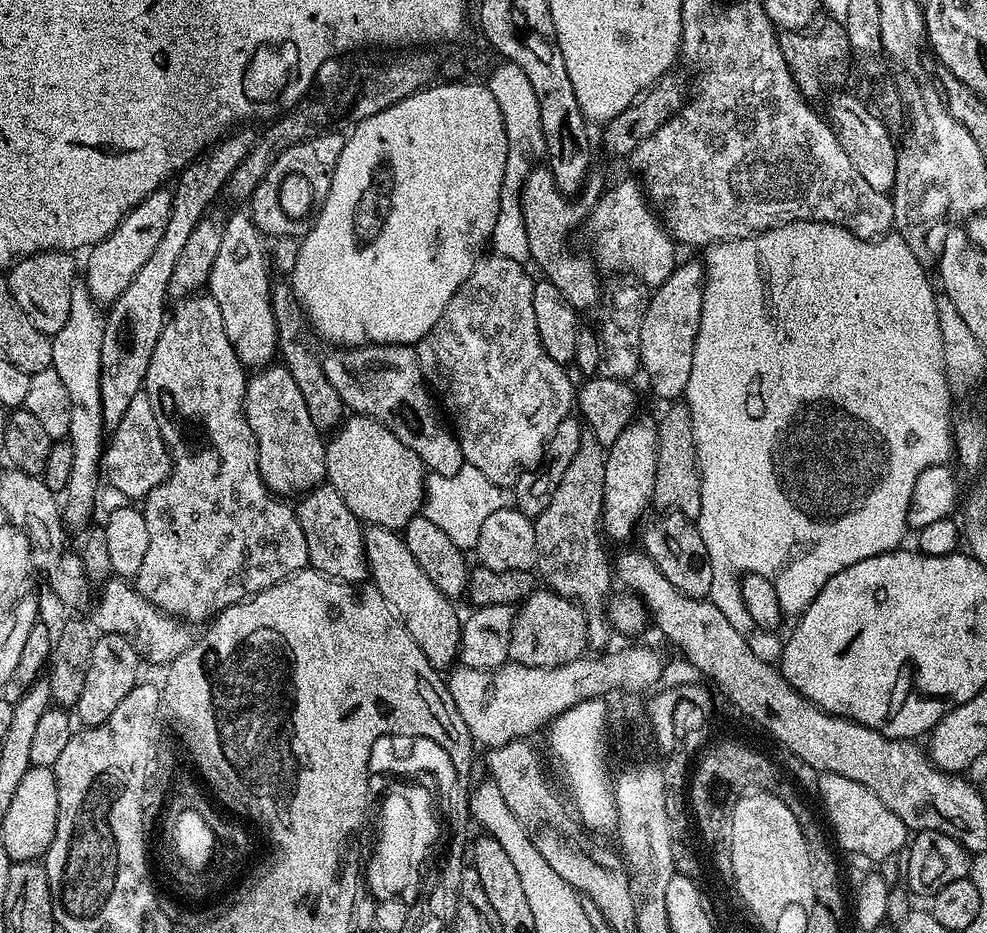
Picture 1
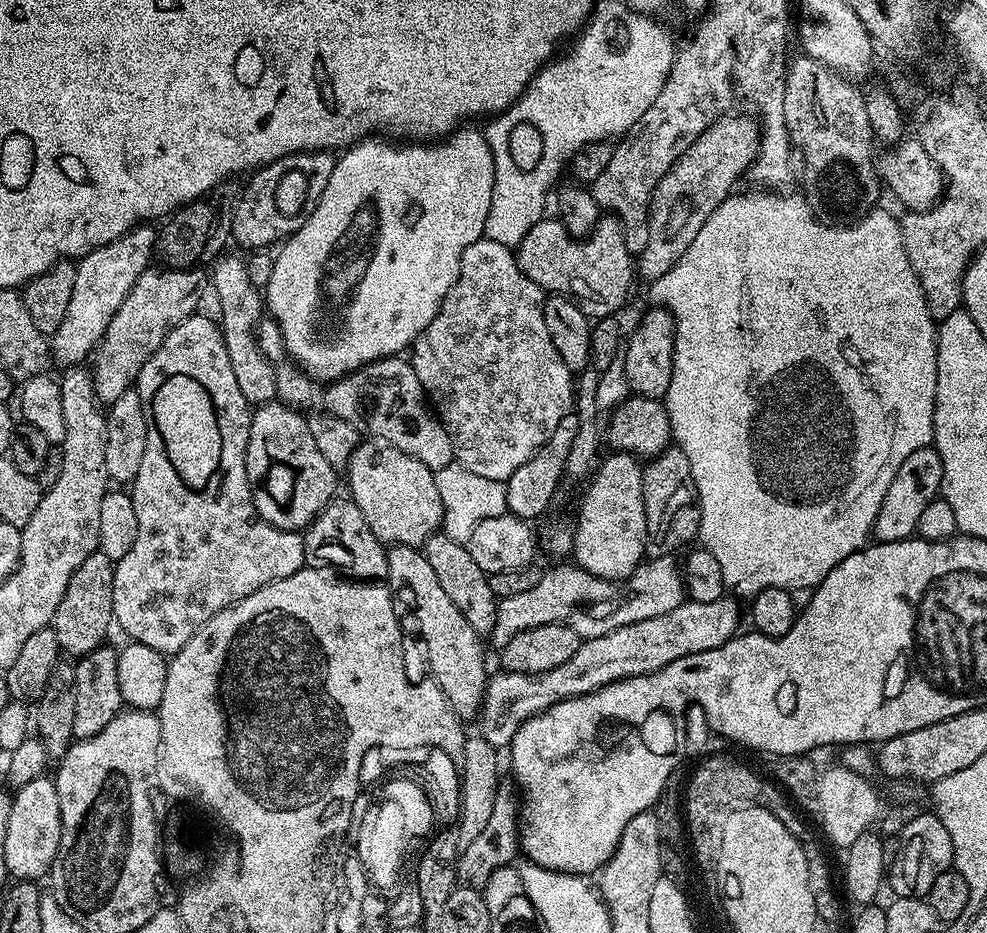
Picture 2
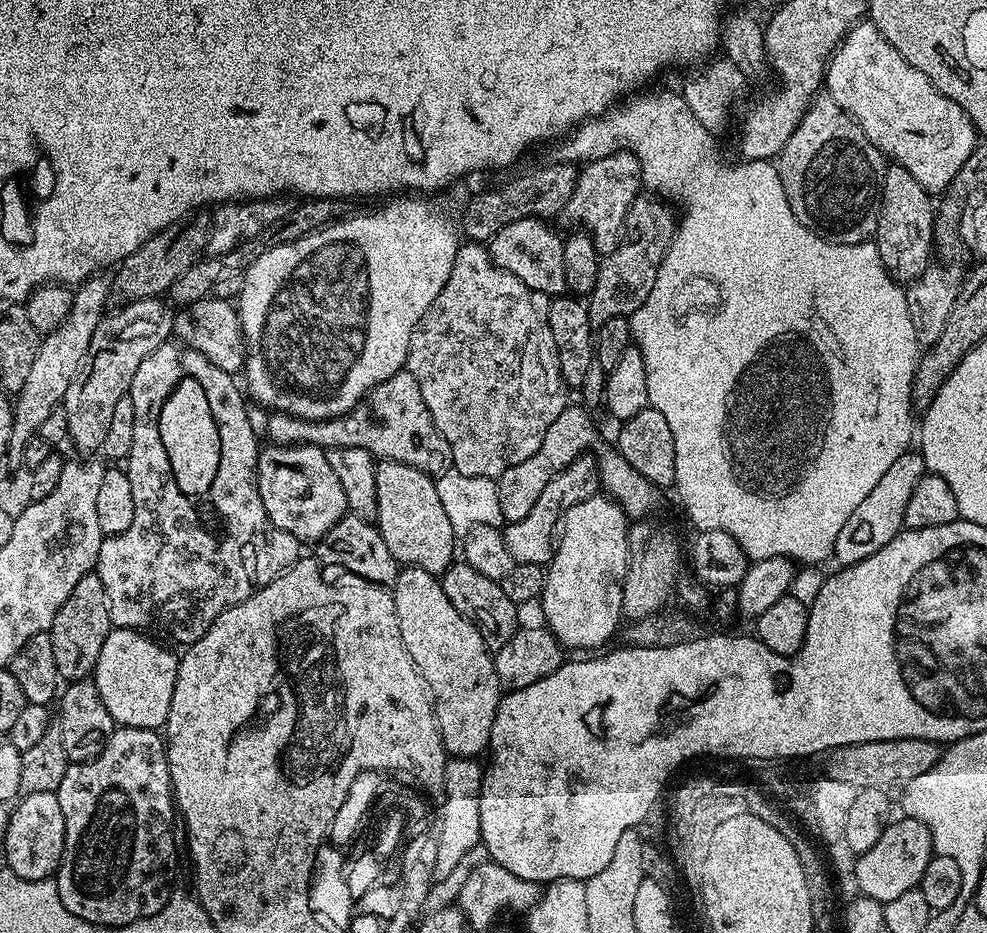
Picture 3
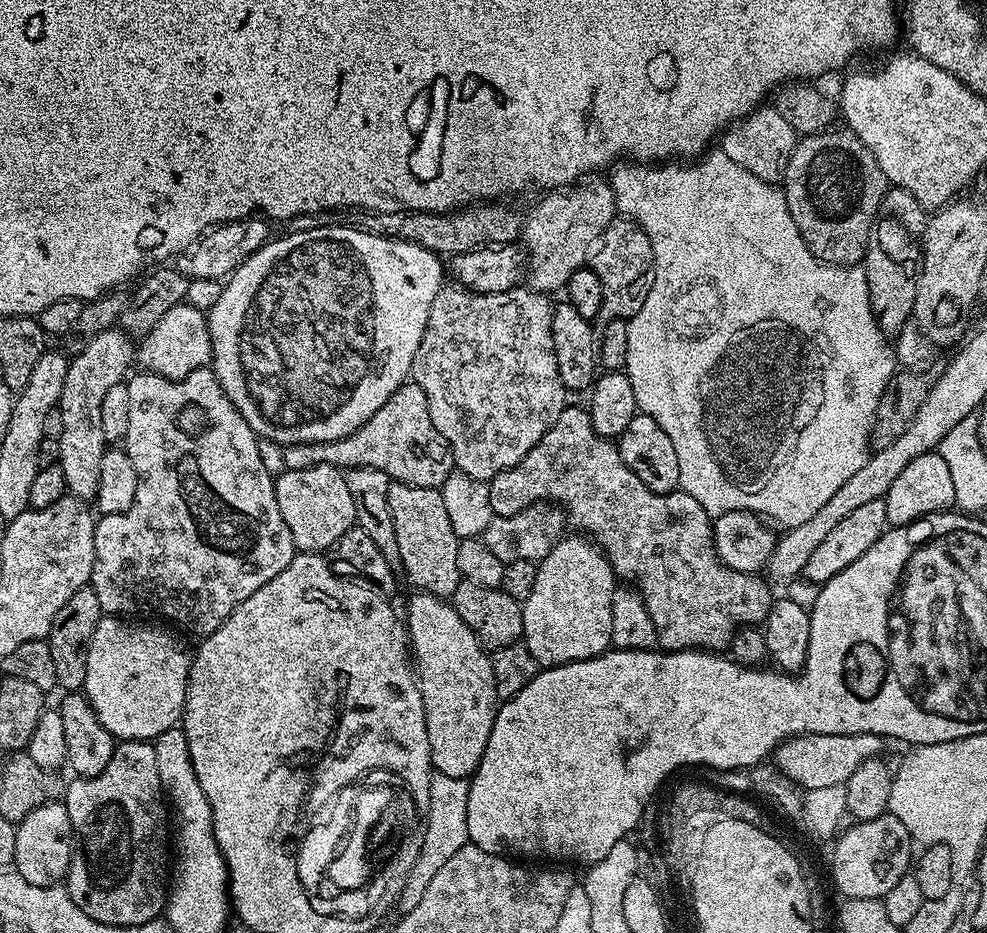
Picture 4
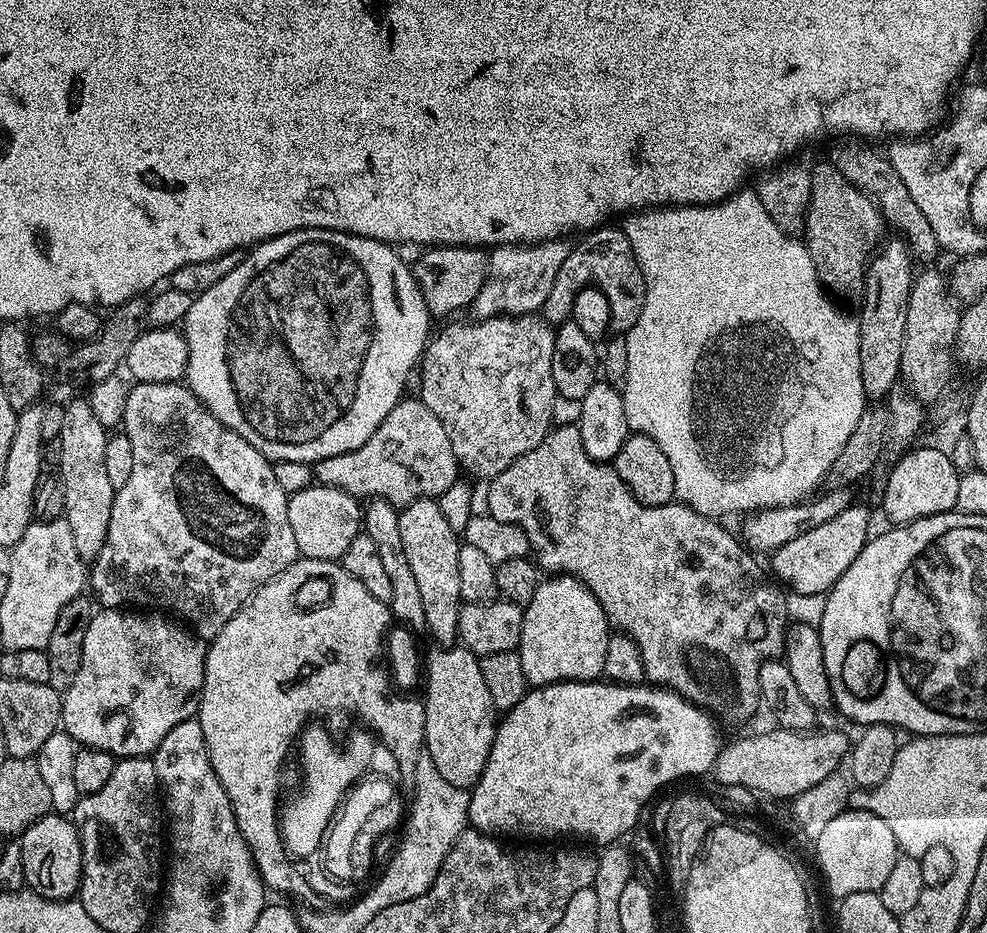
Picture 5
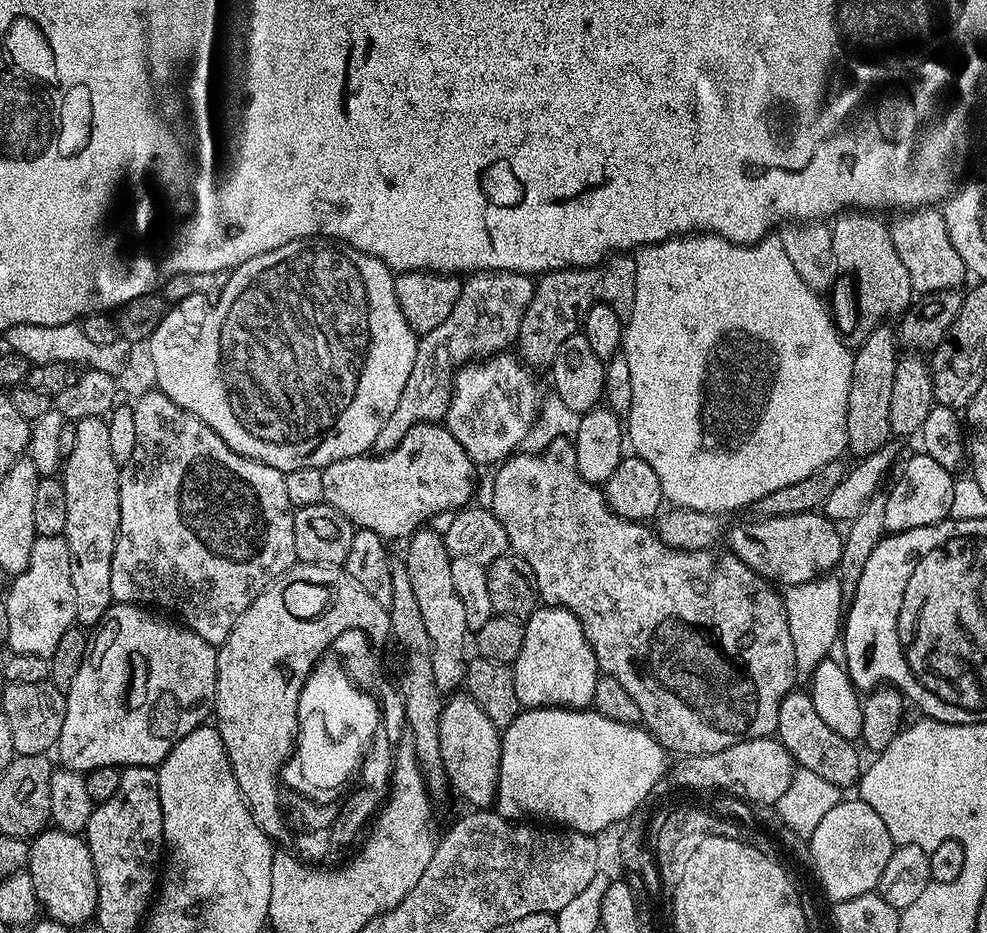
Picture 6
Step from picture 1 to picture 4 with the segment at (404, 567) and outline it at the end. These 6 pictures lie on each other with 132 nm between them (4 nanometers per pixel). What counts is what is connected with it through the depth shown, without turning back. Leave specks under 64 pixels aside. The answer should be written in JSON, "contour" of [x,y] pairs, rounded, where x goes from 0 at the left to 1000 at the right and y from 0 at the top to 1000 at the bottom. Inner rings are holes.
{"contour":[[[422,633],[413,643],[411,676],[415,687],[415,699],[419,704],[419,716],[424,721],[426,743],[430,749],[432,787],[436,791],[436,812],[441,826],[456,830],[456,834],[474,836],[482,827],[488,808],[492,808],[492,795],[496,795],[496,782],[501,778],[505,747],[497,702],[484,688],[484,684],[464,662],[453,642],[435,635]]]}

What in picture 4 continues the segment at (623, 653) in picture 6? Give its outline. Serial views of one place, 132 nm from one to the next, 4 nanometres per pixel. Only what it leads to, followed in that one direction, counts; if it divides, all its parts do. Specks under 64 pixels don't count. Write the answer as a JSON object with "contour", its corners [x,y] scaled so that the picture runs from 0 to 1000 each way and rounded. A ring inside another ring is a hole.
{"contour":[[[572,436],[569,439],[569,444],[565,444],[561,457],[557,457],[557,461],[553,461],[553,465],[549,465],[549,469],[535,483],[533,491],[529,491],[529,495],[525,495],[521,499],[509,504],[509,508],[505,508],[498,514],[493,516],[493,520],[496,525],[496,542],[498,543],[499,553],[519,553],[525,551],[526,548],[533,547],[538,540],[546,540],[548,538],[558,538],[570,544],[573,550],[574,561],[579,565],[581,562],[584,565],[581,567],[595,572],[607,584],[612,593],[612,597],[618,602],[620,612],[624,614],[625,618],[632,624],[642,624],[644,633],[647,635],[648,640],[652,643],[655,654],[659,656],[659,662],[663,662],[665,689],[672,698],[734,697],[741,691],[742,682],[745,680],[746,674],[755,671],[773,670],[776,658],[780,654],[784,642],[784,636],[778,631],[780,629],[779,623],[770,615],[749,613],[748,611],[737,609],[723,589],[723,577],[721,576],[722,554],[717,553],[715,547],[711,547],[711,542],[707,542],[707,538],[703,538],[703,534],[699,534],[699,529],[695,529],[691,525],[686,525],[679,529],[663,529],[663,525],[659,525],[659,521],[653,521],[650,512],[646,512],[646,508],[642,508],[642,504],[638,504],[638,499],[634,499],[634,495],[630,495],[627,479],[617,468],[605,465],[595,436]]]}

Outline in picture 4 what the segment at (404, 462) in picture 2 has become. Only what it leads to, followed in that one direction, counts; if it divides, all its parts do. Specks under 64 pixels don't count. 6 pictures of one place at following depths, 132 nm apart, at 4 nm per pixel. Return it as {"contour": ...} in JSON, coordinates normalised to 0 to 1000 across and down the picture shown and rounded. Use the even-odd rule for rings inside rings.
{"contour":[[[398,517],[393,537],[395,555],[399,555],[399,573],[403,576],[403,594],[408,616],[410,613],[417,621],[418,631],[435,635],[447,641],[457,641],[468,621],[464,611],[464,585],[467,576],[462,574],[460,564],[456,564],[456,555],[452,551],[452,538],[448,538],[446,524]]]}

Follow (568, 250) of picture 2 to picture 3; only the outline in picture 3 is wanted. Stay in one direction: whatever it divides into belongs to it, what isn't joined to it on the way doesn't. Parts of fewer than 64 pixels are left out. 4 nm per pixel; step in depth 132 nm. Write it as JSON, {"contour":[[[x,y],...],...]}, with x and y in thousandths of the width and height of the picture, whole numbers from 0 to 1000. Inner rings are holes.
{"contour":[[[534,232],[525,238],[509,242],[509,247],[502,249],[492,262],[496,277],[506,287],[533,302],[537,311],[556,319],[570,317],[575,313],[573,294],[569,289],[571,257],[559,242],[558,239],[545,236],[542,232]]]}

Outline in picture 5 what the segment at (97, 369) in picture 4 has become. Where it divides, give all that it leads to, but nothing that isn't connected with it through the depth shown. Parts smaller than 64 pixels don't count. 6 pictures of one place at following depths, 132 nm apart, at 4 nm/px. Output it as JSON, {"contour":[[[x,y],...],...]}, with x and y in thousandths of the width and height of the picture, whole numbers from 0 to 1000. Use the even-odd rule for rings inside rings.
{"contour":[[[88,428],[73,429],[70,433],[66,432],[64,438],[63,461],[59,468],[63,474],[63,495],[59,509],[67,529],[64,556],[69,558],[71,569],[75,571],[75,585],[79,585],[79,594],[85,601],[92,602],[103,589],[103,581],[107,581],[107,568],[111,568],[111,547],[116,531],[111,511],[107,508],[107,474],[111,463],[103,457],[103,452],[99,452],[99,447],[95,445],[95,439],[91,439]]]}

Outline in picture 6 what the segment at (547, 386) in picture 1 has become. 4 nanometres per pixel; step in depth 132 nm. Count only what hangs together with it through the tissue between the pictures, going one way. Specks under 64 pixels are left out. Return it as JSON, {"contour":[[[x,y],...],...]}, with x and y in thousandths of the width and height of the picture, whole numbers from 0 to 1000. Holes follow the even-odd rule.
{"contour":[[[515,375],[504,377],[493,384],[483,385],[481,388],[475,388],[462,395],[458,409],[458,426],[454,432],[452,457],[456,465],[464,469],[464,478],[472,482],[479,497],[483,499],[506,498],[530,477],[534,463],[543,451],[549,428],[549,419],[547,420],[539,402],[541,402],[540,395],[532,390],[526,380]]]}

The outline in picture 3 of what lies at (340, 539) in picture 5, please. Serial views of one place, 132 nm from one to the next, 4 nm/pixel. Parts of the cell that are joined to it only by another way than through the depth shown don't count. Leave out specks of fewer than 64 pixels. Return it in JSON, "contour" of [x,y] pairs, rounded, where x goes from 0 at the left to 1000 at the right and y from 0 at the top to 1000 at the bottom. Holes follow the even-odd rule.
{"contour":[[[303,476],[297,480],[290,478],[267,478],[259,492],[259,516],[261,529],[265,529],[265,542],[282,568],[298,572],[305,581],[319,581],[351,552],[351,529],[347,529],[347,517],[338,509],[332,487],[322,478]]]}

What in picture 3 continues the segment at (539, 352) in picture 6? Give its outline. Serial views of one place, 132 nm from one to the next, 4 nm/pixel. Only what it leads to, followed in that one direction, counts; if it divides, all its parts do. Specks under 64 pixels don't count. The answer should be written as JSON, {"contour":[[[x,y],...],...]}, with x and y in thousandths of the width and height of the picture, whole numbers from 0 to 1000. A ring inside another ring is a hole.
{"contour":[[[649,208],[644,211],[638,225],[634,225],[628,262],[618,273],[609,278],[606,302],[602,307],[599,317],[594,322],[601,348],[607,349],[610,345],[627,339],[639,340],[640,335],[646,332],[646,328],[650,328],[650,324],[655,324],[655,319],[659,319],[659,311],[663,311],[663,302],[667,298],[667,285],[671,281],[679,259],[685,254],[687,232],[686,228],[681,228],[681,223],[677,219],[680,218],[674,217],[664,209]]]}

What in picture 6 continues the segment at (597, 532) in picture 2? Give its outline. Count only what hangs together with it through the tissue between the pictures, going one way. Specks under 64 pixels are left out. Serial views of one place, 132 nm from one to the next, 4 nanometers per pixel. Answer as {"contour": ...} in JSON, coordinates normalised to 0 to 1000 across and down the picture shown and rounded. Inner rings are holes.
{"contour":[[[544,650],[530,666],[530,671],[529,698],[517,713],[528,760],[595,760],[602,748],[606,717],[602,697],[590,675],[590,667],[572,652]]]}

